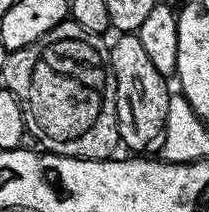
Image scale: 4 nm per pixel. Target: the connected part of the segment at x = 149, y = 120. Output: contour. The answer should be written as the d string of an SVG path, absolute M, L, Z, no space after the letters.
M123 32L116 38L119 39L115 43L110 43L109 57L111 71L115 77L119 141L124 147L131 149L128 151L147 152L150 146L160 145L172 91L167 90L168 79L164 74L153 68L138 33Z

